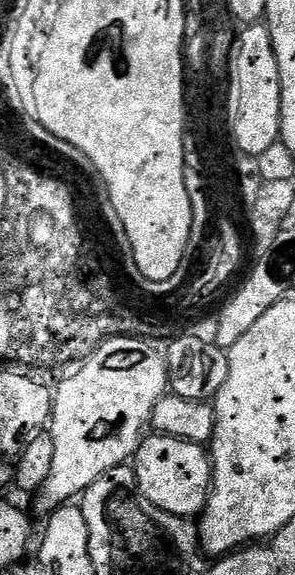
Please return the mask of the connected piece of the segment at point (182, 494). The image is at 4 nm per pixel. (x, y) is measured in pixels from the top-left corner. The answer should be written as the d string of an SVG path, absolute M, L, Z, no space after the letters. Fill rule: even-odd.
M158 432L152 433L150 436L152 438L144 437L140 441L139 449L133 455L135 479L144 502L154 506L156 511L162 513L164 510L167 514L180 514L183 518L189 517L190 514L198 515L207 505L207 495L211 489L213 477L208 451L200 443L186 442L184 438L174 438Z

